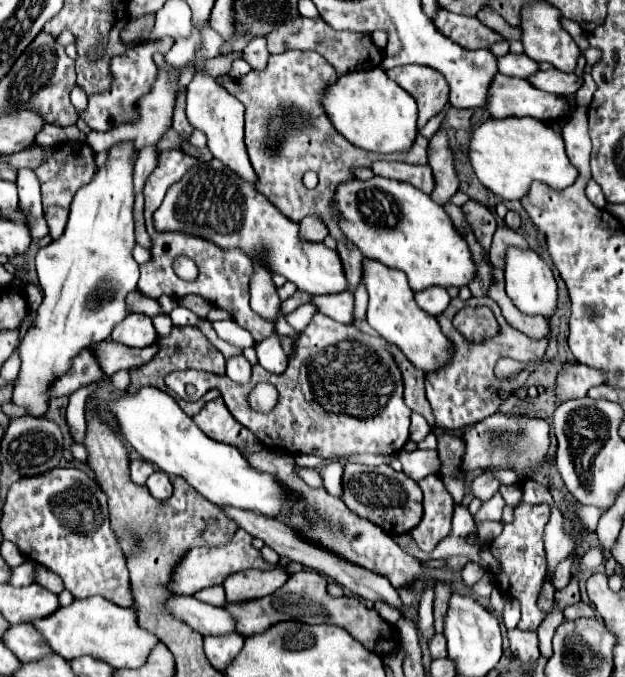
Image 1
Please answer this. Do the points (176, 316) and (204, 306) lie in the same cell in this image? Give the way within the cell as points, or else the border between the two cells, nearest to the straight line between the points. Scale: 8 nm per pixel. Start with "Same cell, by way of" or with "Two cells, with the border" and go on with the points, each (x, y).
Two cells, with the border (179, 305), (188, 308), (189, 310), (191, 310), (191, 312), (194, 312), (201, 319)

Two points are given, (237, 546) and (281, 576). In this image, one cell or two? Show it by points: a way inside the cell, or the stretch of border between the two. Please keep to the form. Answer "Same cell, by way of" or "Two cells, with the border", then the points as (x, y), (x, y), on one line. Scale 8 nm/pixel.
Two cells, with the border (223, 585), (224, 581), (229, 576), (232, 576), (237, 572), (242, 572), (248, 569), (271, 569), (273, 566)

